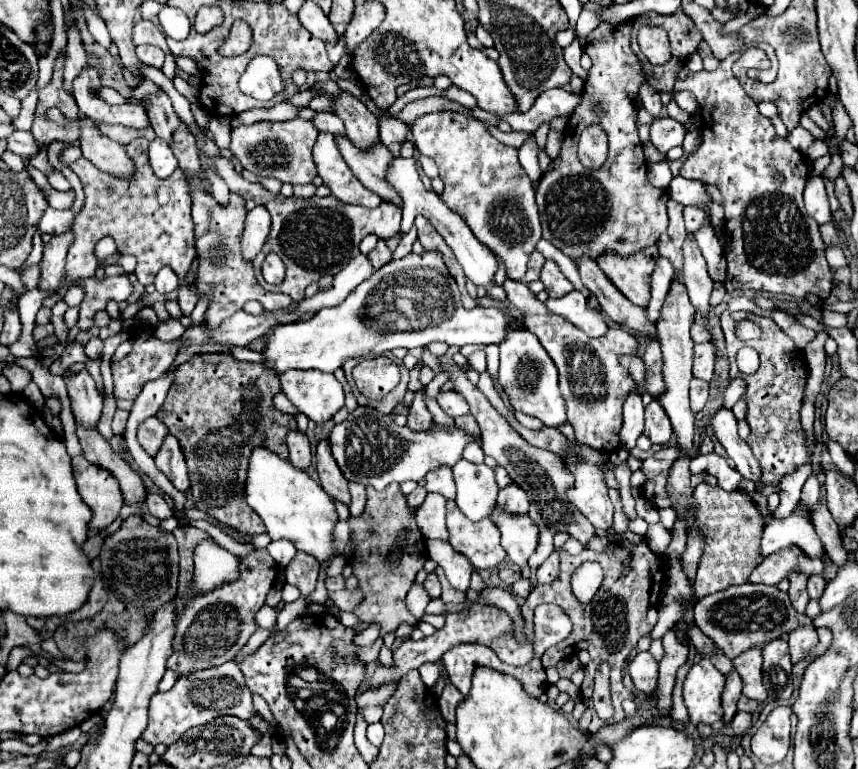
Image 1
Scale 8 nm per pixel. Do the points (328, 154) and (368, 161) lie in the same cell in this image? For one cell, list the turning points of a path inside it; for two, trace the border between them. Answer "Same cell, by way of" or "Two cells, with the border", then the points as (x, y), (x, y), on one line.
Two cells, with the border (335, 137), (336, 144), (354, 176), (369, 191), (377, 194), (383, 201)

